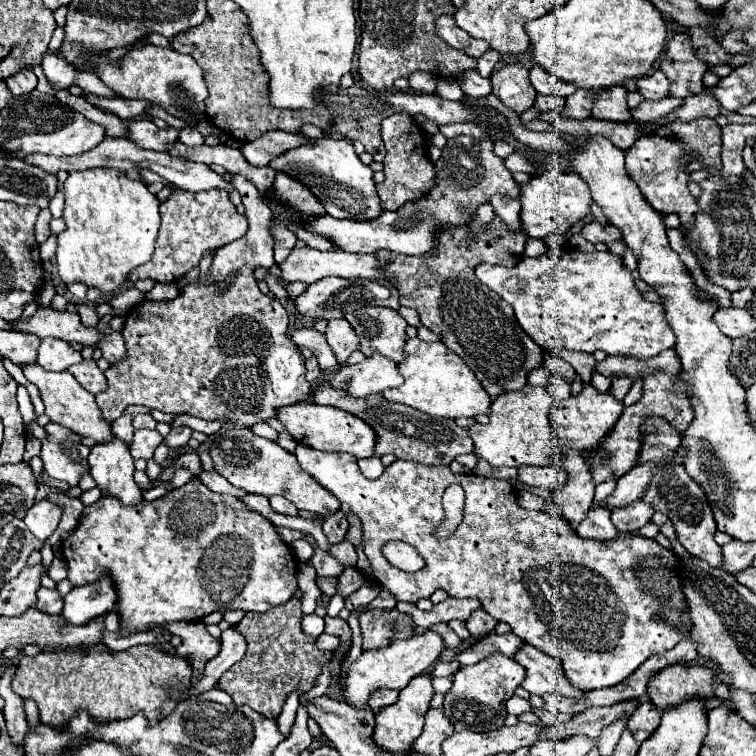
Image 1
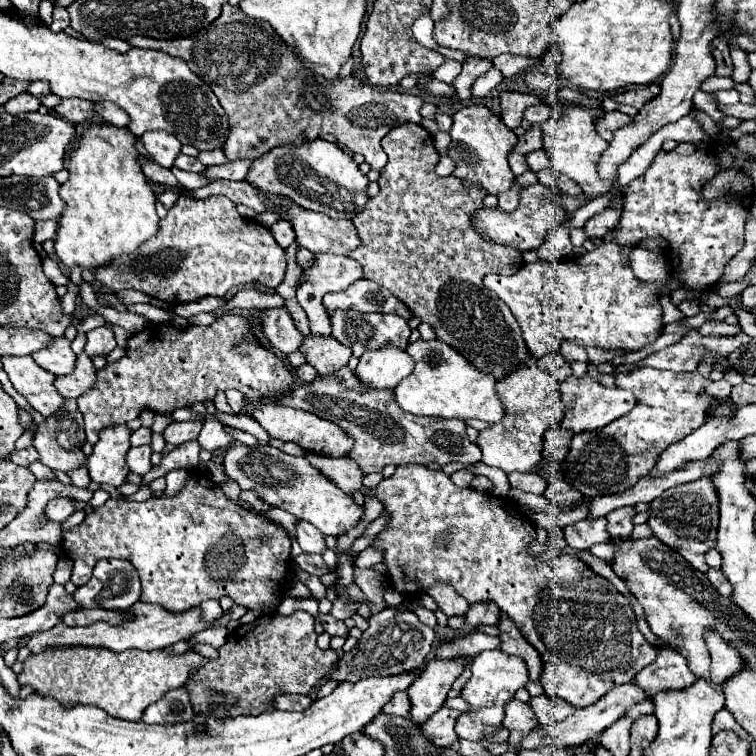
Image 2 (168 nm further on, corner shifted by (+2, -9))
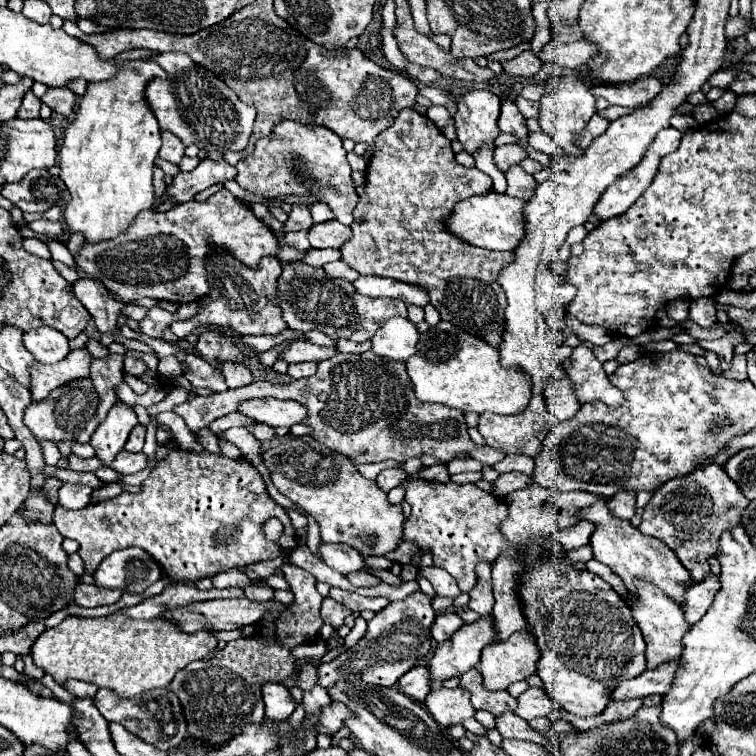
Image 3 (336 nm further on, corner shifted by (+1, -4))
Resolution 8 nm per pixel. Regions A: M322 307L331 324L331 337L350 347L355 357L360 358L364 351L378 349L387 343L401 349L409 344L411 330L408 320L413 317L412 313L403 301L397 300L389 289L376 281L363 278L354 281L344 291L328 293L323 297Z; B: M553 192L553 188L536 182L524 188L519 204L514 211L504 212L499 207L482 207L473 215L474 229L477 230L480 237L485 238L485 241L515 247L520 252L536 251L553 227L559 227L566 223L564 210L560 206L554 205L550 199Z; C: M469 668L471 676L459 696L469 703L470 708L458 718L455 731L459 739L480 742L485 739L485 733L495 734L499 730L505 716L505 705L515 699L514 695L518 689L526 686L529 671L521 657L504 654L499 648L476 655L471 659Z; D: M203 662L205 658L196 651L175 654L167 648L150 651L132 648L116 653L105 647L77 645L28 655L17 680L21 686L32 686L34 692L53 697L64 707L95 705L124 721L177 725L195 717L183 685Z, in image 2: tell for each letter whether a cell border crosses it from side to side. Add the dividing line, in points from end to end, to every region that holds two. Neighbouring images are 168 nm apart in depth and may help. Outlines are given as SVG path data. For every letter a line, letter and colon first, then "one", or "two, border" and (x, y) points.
A: two, border (327, 313), (335, 309), (354, 308), (364, 312), (395, 312), (407, 320)
B: one
C: one
D: two, border (182, 688), (173, 688), (152, 702), (143, 711), (140, 718), (141, 721)

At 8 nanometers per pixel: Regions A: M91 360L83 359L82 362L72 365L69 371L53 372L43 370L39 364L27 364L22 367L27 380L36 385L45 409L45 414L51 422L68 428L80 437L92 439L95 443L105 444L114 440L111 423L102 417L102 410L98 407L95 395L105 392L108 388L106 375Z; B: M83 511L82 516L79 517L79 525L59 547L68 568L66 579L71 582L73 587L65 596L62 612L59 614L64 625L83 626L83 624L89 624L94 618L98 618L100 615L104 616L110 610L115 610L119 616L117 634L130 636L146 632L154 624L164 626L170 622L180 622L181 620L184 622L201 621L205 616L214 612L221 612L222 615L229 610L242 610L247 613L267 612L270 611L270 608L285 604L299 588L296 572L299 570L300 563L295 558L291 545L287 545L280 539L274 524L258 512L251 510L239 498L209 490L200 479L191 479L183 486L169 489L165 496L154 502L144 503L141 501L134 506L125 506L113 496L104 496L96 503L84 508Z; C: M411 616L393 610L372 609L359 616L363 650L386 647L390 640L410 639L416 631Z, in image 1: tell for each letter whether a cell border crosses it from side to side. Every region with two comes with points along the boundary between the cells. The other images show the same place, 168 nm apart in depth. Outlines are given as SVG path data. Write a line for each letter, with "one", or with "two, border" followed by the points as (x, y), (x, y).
A: two, border (70, 371), (70, 374), (79, 383), (95, 394)
B: two, border (73, 588), (94, 583), (103, 574), (111, 582), (115, 591), (115, 609)
C: one

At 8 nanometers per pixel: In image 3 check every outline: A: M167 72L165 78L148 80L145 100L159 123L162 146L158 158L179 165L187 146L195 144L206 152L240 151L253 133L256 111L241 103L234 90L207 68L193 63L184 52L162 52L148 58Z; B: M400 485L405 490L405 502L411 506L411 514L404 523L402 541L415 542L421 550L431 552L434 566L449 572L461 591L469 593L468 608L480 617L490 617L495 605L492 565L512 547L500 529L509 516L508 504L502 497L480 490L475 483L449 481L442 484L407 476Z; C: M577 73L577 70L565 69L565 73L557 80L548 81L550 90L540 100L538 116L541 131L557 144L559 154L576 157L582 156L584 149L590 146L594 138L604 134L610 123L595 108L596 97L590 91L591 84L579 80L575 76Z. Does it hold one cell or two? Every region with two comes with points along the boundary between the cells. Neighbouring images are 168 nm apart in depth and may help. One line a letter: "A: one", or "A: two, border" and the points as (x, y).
A: two, border (160, 130), (166, 129), (170, 131), (186, 146)
B: two, border (491, 565), (481, 562), (475, 568), (476, 584), (469, 593)
C: two, border (597, 113), (590, 118), (577, 139), (577, 143), (583, 149)

